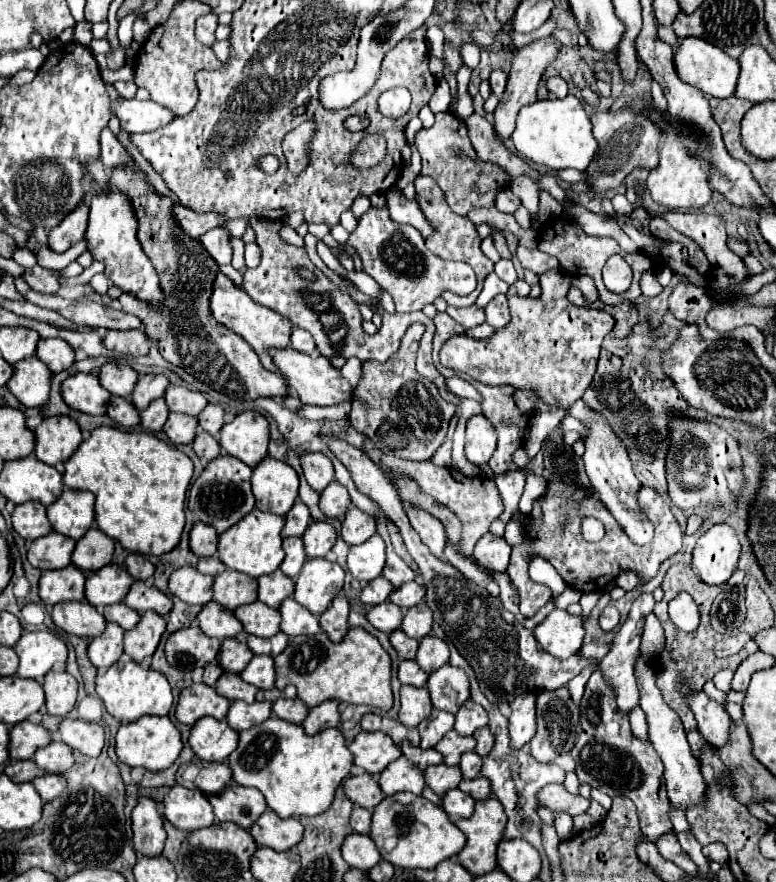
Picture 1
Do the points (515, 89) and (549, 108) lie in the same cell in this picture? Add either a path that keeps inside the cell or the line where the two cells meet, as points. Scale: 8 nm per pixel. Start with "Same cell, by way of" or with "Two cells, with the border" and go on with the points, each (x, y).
Two cells, with the border (511, 137), (515, 129), (515, 124), (520, 109), (522, 109), (522, 107), (525, 107), (526, 105), (531, 105), (532, 103), (535, 103), (537, 100)

